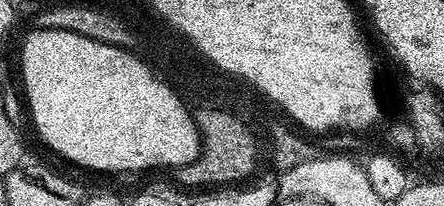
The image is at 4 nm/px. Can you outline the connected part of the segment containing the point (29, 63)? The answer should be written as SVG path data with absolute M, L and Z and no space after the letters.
M32 29L24 39L24 48L20 51L20 71L24 74L24 91L28 94L28 107L32 110L32 123L36 126L38 134L44 138L48 147L53 147L64 159L72 163L81 163L84 167L93 167L96 171L144 171L147 167L170 167L177 169L193 163L201 153L199 129L192 119L192 115L185 106L185 101L157 72L152 72L146 64L131 50L115 47L109 43L91 39L89 36L80 35L78 32L65 30Z

